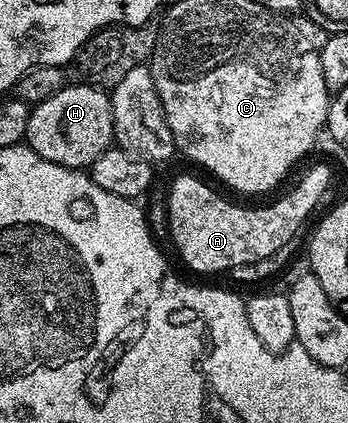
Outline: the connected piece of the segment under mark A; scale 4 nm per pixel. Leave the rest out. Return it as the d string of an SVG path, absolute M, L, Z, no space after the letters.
M317 162L282 198L275 199L270 206L253 207L228 202L195 175L181 174L170 184L169 199L165 202L173 246L178 256L197 274L224 275L236 266L263 260L298 237L301 225L328 192L332 178L328 164Z

